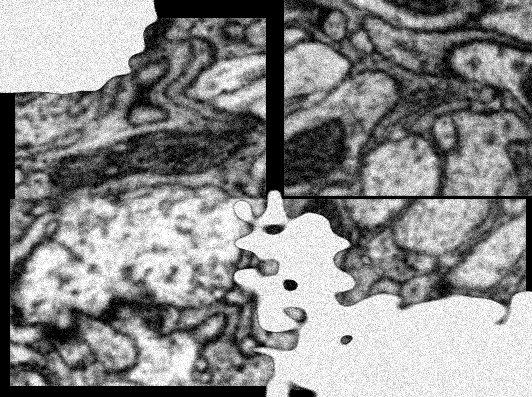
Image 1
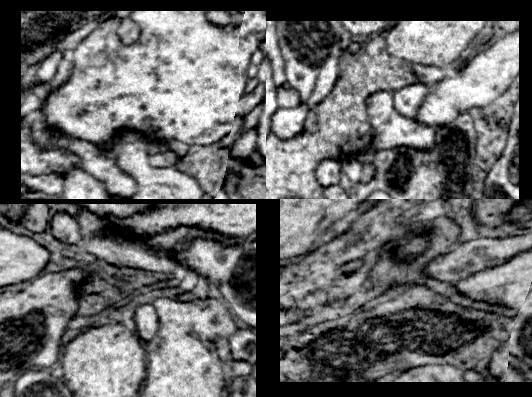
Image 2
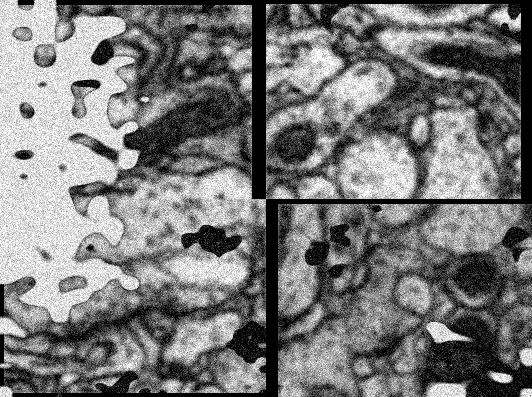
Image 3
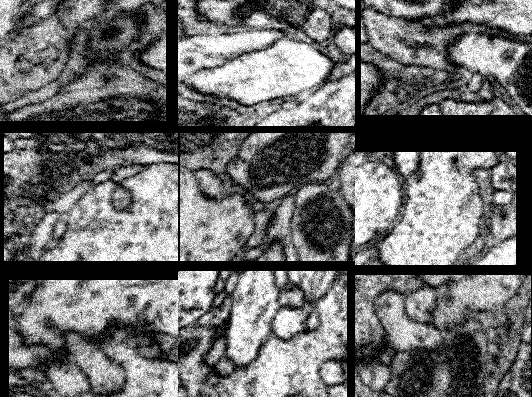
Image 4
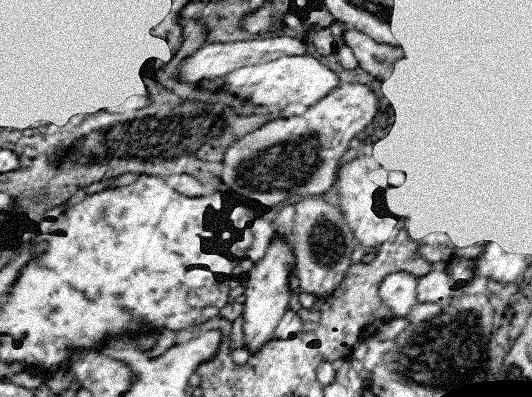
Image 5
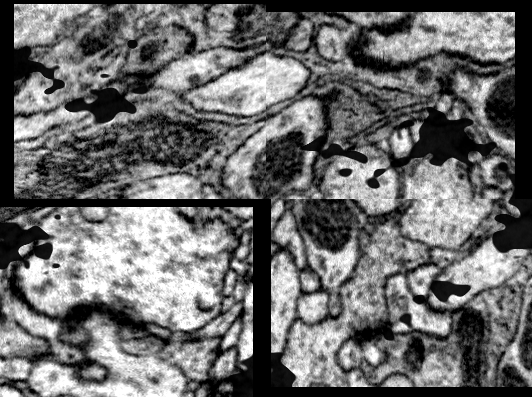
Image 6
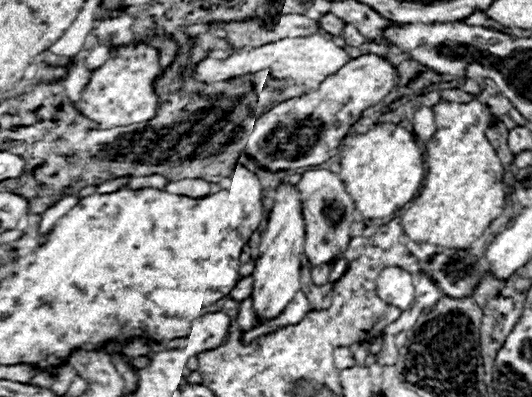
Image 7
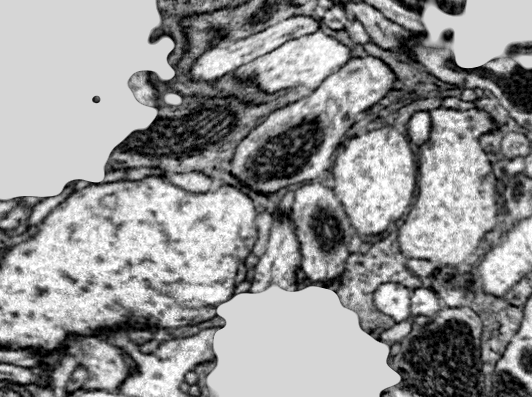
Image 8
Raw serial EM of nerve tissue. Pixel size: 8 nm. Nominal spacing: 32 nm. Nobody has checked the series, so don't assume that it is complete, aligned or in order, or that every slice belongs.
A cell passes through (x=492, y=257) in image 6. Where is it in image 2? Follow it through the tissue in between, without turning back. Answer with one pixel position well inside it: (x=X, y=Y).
(x=489, y=75)

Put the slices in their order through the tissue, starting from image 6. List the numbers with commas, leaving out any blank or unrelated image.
6, 2, 4, 1, 5, 8, 7, 3

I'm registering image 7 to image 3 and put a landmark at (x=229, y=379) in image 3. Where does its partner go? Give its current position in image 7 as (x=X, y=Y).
(x=218, y=382)

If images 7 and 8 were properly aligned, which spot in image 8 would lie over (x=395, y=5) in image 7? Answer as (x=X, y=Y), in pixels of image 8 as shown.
(x=401, y=10)

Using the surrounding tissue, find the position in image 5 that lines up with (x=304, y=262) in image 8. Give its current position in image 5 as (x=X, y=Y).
(x=301, y=271)

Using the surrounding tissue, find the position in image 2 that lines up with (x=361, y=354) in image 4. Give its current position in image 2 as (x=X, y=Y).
(x=349, y=151)

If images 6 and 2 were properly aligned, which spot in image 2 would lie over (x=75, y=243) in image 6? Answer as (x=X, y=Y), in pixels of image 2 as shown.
(x=112, y=71)

